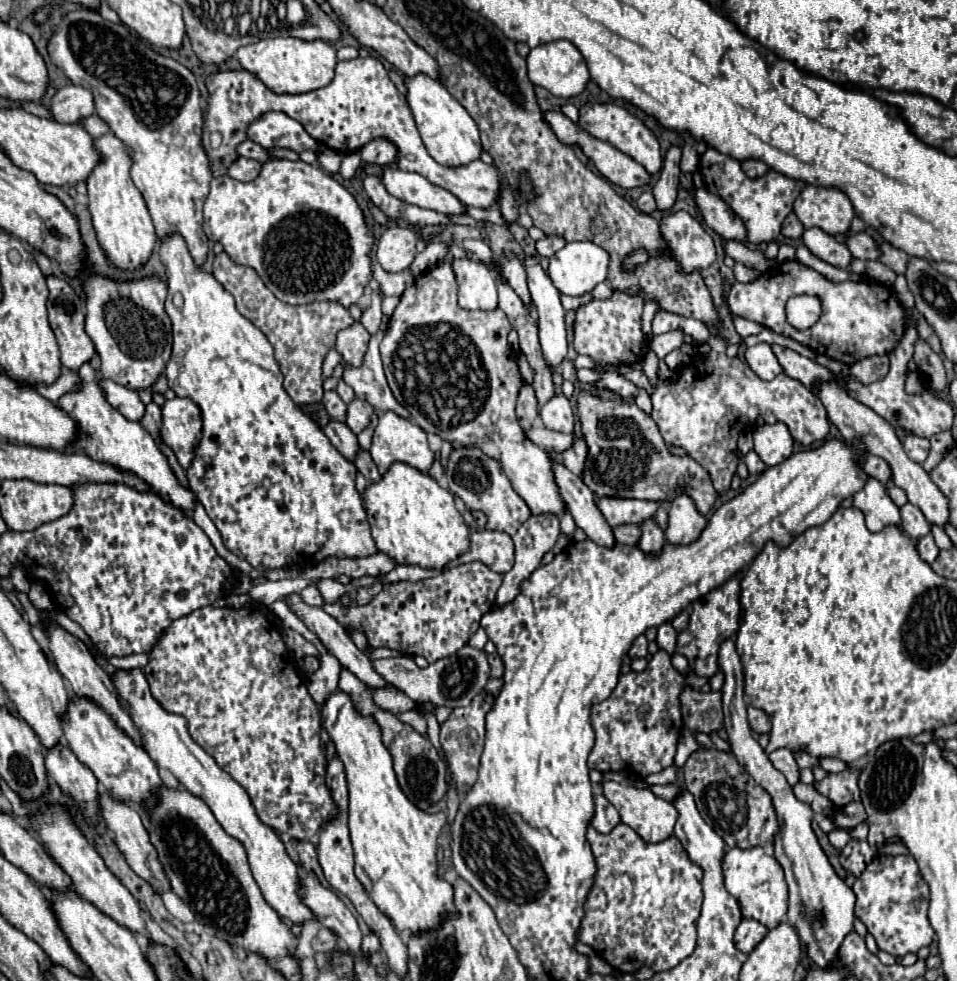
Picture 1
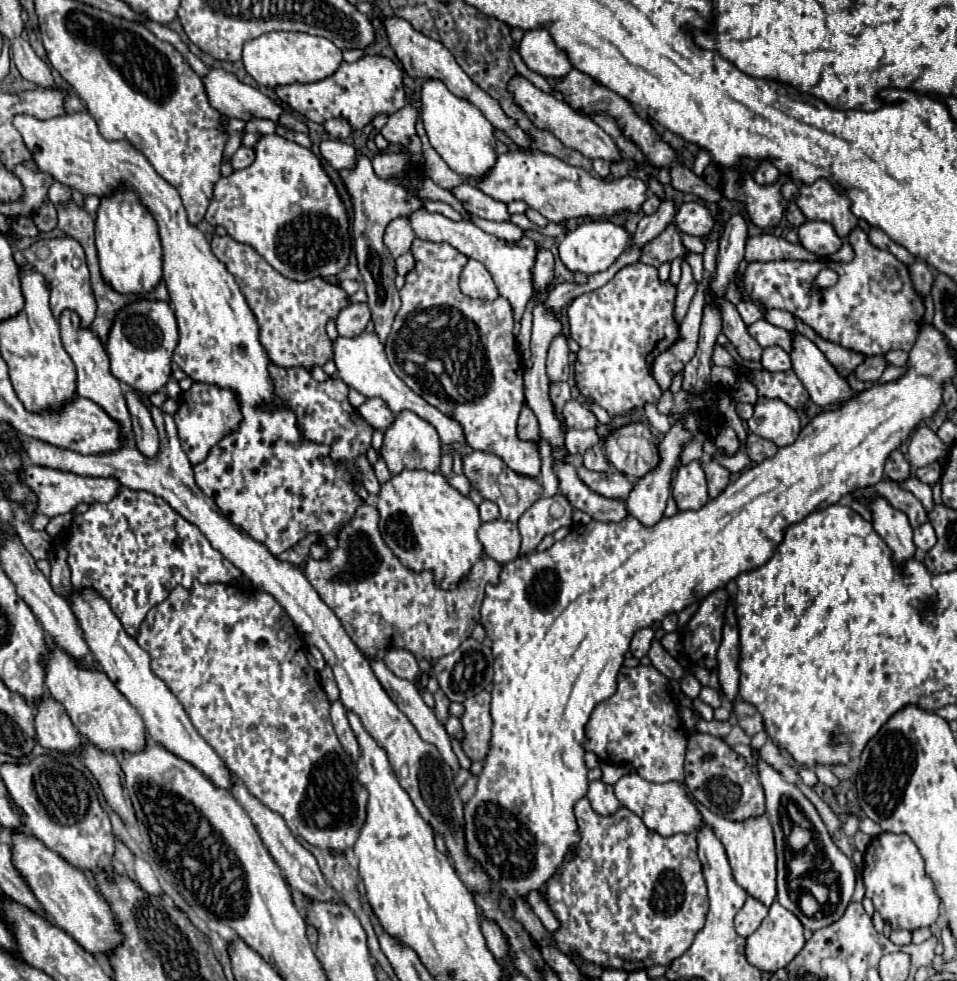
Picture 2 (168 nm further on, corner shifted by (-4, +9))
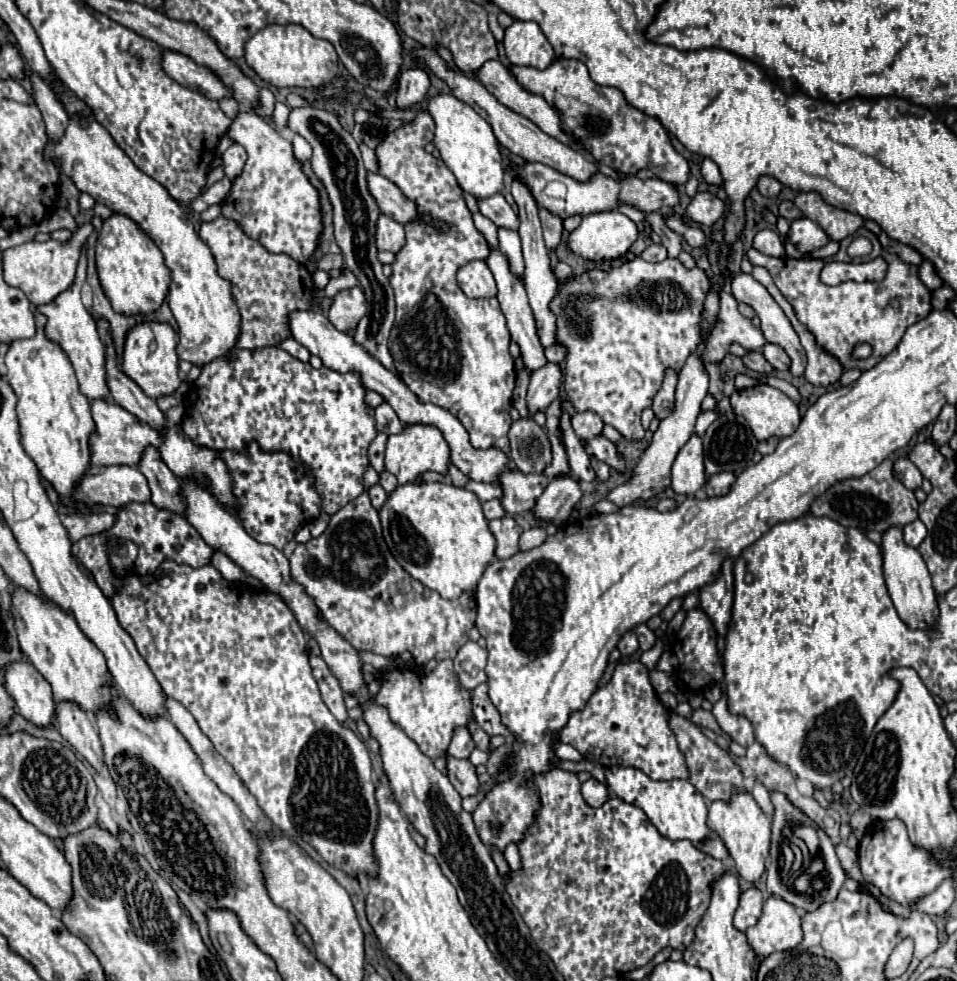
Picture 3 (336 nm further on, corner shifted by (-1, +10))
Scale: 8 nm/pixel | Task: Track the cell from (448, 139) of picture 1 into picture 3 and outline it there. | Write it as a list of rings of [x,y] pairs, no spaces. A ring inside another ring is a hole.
[[[440,94],[430,98],[426,108],[436,122],[434,144],[440,150],[444,164],[456,176],[460,188],[474,198],[488,198],[504,190],[504,166],[498,148],[498,140],[490,128],[490,124],[478,116],[468,104],[454,98],[452,94]]]

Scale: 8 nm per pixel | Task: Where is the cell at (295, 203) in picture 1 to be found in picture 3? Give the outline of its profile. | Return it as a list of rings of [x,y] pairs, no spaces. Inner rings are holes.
[[[244,110],[234,116],[226,136],[246,148],[248,160],[242,174],[234,180],[228,198],[222,202],[222,214],[236,220],[266,250],[276,254],[284,252],[298,264],[304,264],[314,254],[316,240],[322,232],[322,216],[318,192],[294,158],[292,144],[270,122]]]

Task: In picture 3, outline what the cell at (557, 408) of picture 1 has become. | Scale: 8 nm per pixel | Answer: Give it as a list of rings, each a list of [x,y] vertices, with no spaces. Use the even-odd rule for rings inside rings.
[[[574,412],[572,414],[572,428],[580,436],[580,440],[590,440],[602,434],[604,422],[594,412]]]

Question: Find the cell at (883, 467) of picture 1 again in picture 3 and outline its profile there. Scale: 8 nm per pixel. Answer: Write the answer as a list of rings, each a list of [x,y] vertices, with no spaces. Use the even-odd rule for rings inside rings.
[[[898,458],[894,462],[894,476],[908,488],[908,490],[918,490],[922,486],[920,470],[908,460],[908,458]]]

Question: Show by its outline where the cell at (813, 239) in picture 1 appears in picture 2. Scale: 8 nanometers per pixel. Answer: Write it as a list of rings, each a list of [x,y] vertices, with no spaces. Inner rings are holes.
[[[805,221],[799,227],[799,243],[811,253],[827,257],[827,255],[833,255],[833,253],[837,253],[841,249],[843,239],[835,233],[831,223]]]

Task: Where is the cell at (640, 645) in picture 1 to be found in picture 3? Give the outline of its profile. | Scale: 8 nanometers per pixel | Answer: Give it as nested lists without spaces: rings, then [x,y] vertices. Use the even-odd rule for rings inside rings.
[[[626,632],[626,634],[620,638],[620,642],[618,642],[618,650],[620,650],[622,658],[632,656],[632,654],[638,650],[638,638],[636,638],[636,634],[634,634],[634,632]]]

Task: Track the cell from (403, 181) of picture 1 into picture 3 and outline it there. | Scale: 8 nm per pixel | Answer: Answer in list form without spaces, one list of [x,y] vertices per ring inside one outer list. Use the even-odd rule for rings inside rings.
[[[494,194],[490,198],[478,200],[480,212],[484,216],[488,216],[498,228],[508,228],[508,230],[518,230],[520,226],[520,218],[518,214],[512,210],[512,206],[504,200],[502,194]]]

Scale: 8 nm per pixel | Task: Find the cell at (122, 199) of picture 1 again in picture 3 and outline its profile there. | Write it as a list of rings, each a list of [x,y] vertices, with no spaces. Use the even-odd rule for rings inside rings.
[[[122,214],[104,220],[96,246],[96,266],[104,294],[110,298],[110,304],[118,314],[152,314],[168,296],[172,276],[164,264],[162,252],[130,218]]]

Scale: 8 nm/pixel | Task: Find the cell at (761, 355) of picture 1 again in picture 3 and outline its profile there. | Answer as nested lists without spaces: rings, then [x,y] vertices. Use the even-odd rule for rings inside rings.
[[[766,344],[764,346],[764,358],[776,368],[776,370],[788,370],[790,368],[790,356],[776,344]]]

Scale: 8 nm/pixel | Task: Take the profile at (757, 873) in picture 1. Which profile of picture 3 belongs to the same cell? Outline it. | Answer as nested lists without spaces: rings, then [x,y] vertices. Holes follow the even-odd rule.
[[[736,792],[728,804],[724,800],[714,800],[708,806],[708,826],[724,840],[730,856],[734,858],[738,874],[748,882],[758,880],[764,872],[764,862],[770,848],[770,818],[760,810],[752,794]]]

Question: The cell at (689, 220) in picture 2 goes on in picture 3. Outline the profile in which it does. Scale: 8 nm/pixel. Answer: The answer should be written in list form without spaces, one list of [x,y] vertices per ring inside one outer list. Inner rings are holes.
[[[698,192],[688,206],[688,218],[702,226],[712,226],[724,214],[724,210],[726,204],[718,196],[710,192]]]

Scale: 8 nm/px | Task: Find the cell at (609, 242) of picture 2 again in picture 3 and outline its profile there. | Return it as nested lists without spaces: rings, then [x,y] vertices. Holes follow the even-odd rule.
[[[618,210],[588,214],[582,224],[570,234],[570,248],[588,258],[616,258],[630,250],[638,240],[638,226]]]

